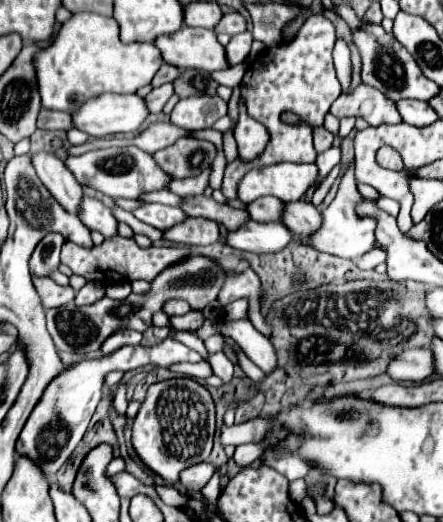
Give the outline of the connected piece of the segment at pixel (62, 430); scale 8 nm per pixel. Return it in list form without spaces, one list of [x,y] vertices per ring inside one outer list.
[[[165,339],[155,347],[119,347],[117,351],[97,357],[97,359],[83,359],[79,363],[73,363],[69,369],[61,371],[57,377],[51,379],[51,383],[45,387],[43,397],[39,399],[39,403],[35,405],[35,409],[31,411],[19,439],[17,439],[17,453],[19,455],[27,455],[31,457],[45,475],[53,475],[73,453],[73,449],[79,445],[79,441],[83,439],[83,433],[91,421],[91,415],[95,413],[97,403],[101,401],[103,395],[103,385],[105,385],[105,377],[111,371],[131,371],[131,369],[139,369],[145,365],[155,365],[155,367],[171,367],[175,363],[197,363],[203,357],[185,347],[181,341],[175,339]]]

